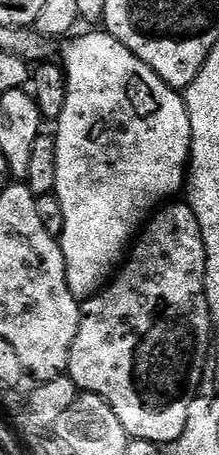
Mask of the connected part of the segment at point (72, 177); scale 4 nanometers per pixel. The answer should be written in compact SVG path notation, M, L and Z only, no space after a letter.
M105 30L86 31L90 32L83 36L75 35L61 45L60 62L66 69L68 102L64 114L60 114L56 121L58 145L54 187L64 210L60 243L66 259L68 290L72 290L80 302L91 300L110 283L131 247L132 237L143 227L147 217L159 206L177 197L174 195L181 188L183 191L188 180L187 164L192 138L185 99L175 89L169 88L115 36Z

